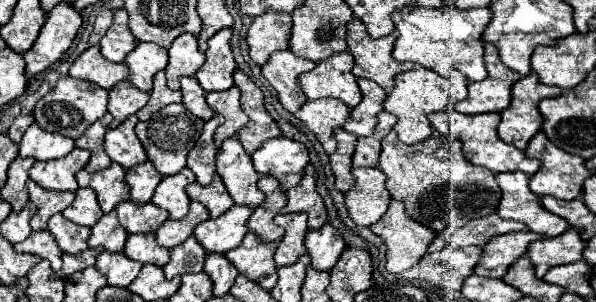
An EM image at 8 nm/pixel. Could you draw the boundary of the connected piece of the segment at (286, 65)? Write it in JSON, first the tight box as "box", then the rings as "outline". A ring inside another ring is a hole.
{"box":[261,50,315,112],"outline":[[[281,50],[271,56],[271,60],[261,68],[261,74],[277,90],[279,102],[285,110],[297,112],[305,102],[305,94],[299,88],[299,76],[315,68],[315,62],[295,56],[291,50]]]}

